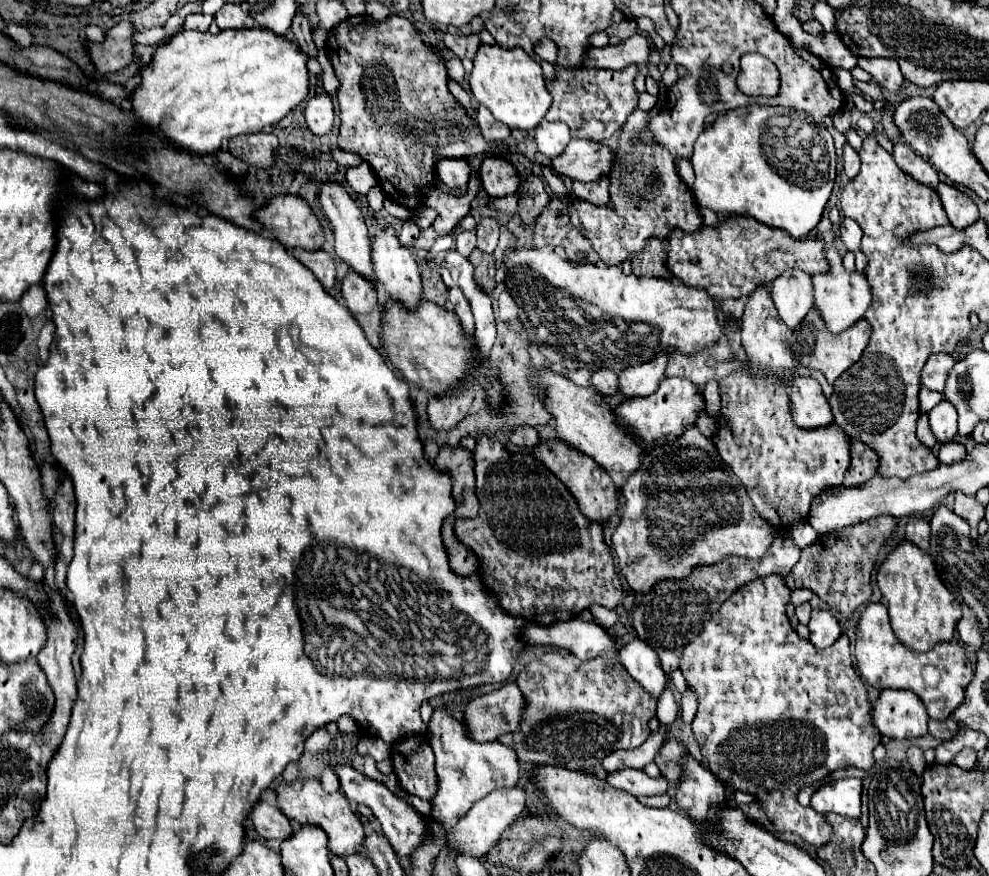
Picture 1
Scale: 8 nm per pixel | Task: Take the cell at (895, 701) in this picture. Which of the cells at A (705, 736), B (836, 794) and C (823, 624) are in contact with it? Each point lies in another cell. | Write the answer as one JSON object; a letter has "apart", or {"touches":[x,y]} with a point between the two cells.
{"A":{"touches":[872,722]},"B":"apart","C":"apart"}

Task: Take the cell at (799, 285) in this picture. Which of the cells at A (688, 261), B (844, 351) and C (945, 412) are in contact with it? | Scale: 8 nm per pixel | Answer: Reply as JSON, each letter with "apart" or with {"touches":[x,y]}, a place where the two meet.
{"A":{"touches":[791,269]},"B":{"touches":[802,319]},"C":"apart"}

